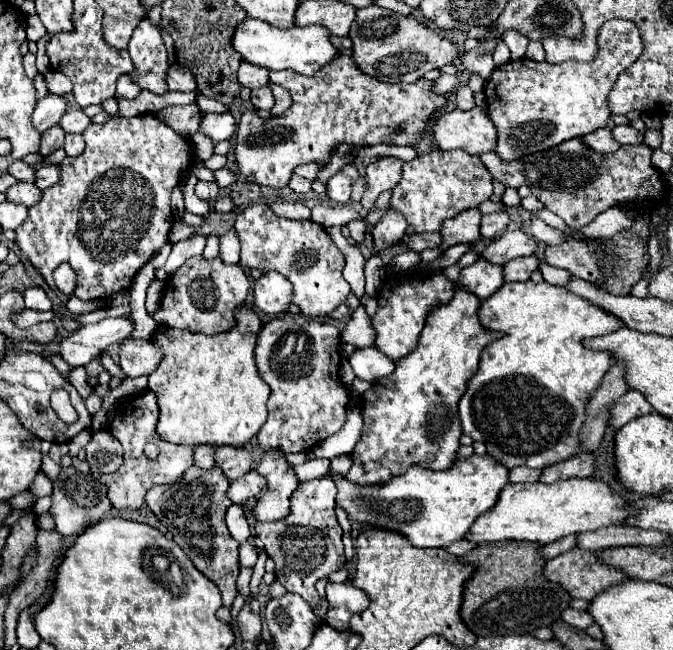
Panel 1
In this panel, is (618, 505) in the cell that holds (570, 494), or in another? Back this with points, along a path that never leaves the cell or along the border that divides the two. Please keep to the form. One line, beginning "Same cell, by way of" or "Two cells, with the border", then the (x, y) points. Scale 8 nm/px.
Same cell, by way of (594, 499)

